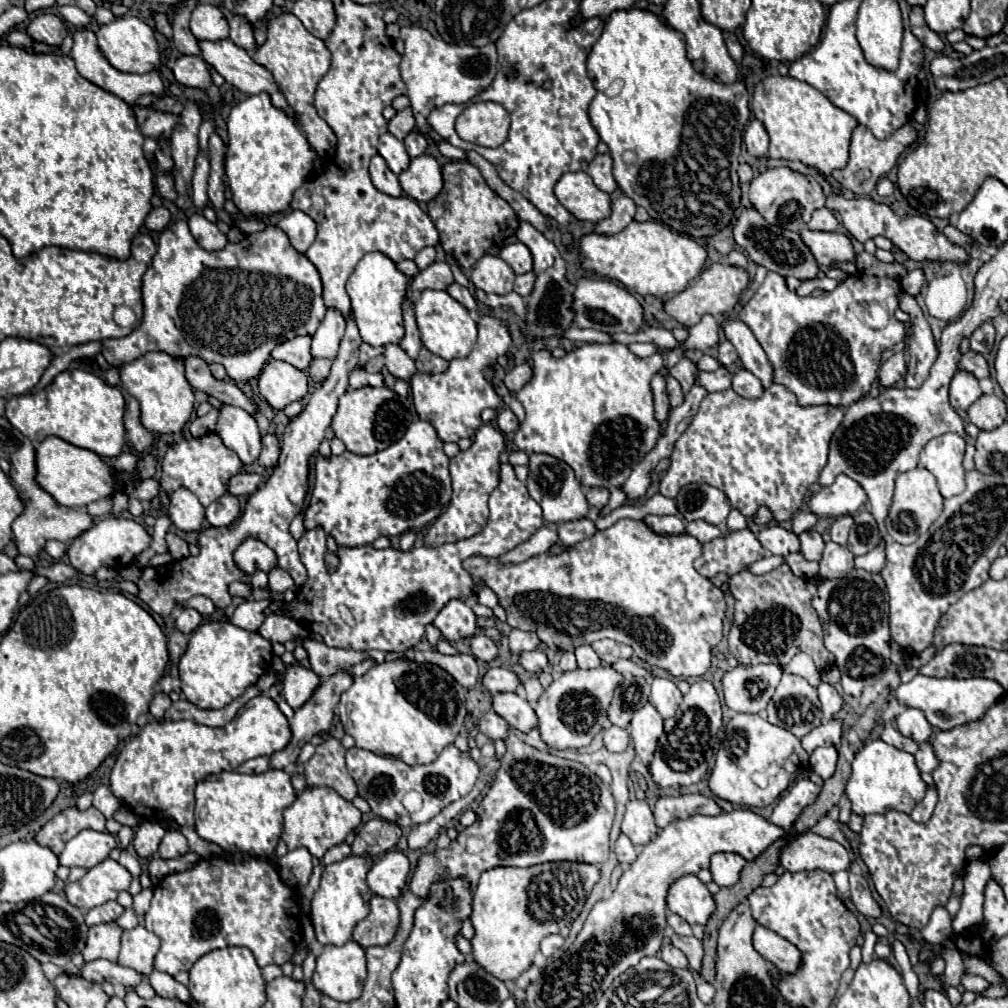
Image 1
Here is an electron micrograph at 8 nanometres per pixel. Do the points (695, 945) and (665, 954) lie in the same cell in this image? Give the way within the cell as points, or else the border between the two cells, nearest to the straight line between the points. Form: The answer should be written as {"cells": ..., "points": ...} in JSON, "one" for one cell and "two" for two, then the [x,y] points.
{"cells":"two","points":[[668,941],[671,941],[672,945],[675,945],[686,955],[689,961],[689,969]]}

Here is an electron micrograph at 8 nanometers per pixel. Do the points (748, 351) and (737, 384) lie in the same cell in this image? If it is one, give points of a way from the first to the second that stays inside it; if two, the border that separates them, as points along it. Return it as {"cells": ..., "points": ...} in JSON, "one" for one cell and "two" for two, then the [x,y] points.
{"cells":"two","points":[[741,366],[743,368],[746,368],[748,371],[750,371],[750,373],[753,373],[758,379],[760,379],[765,389]]}

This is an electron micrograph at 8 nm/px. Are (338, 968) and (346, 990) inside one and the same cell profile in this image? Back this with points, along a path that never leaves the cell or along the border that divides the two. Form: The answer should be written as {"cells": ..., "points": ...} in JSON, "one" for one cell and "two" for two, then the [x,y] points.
{"cells":"one","points":[[344,976]]}

